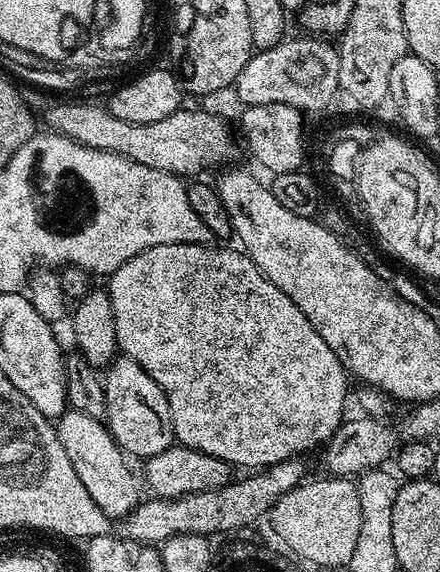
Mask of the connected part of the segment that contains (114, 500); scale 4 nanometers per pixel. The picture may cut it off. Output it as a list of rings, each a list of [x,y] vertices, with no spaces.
[[[69,408],[56,419],[55,429],[59,444],[63,444],[63,452],[67,452],[67,460],[75,464],[75,476],[83,480],[83,488],[87,488],[91,500],[95,500],[95,504],[99,504],[99,508],[103,508],[109,518],[126,518],[142,501],[143,495],[137,491],[137,482],[133,479],[132,468],[129,467],[130,459],[121,445],[113,439],[108,425],[102,419],[95,419],[94,416]]]

